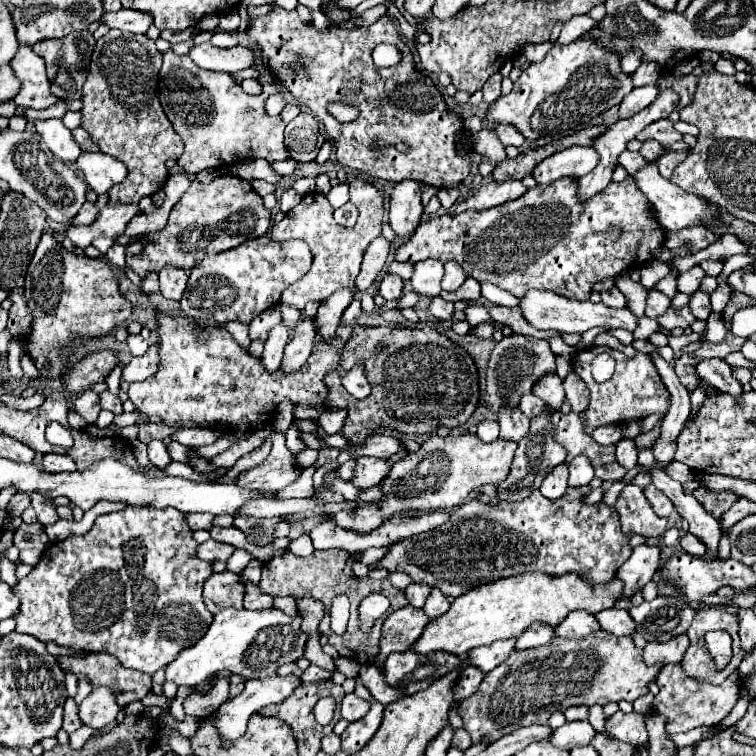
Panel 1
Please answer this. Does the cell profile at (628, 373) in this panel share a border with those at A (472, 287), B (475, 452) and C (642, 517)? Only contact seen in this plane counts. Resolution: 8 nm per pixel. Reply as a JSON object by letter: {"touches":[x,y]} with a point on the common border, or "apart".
{"A":"apart","B":"apart","C":"apart"}

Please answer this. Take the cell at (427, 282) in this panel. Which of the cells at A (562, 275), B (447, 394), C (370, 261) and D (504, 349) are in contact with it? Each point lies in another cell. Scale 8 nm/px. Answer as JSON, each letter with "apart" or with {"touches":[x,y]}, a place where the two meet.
{"A":{"touches":[430,257]},"B":"apart","C":"apart","D":"apart"}

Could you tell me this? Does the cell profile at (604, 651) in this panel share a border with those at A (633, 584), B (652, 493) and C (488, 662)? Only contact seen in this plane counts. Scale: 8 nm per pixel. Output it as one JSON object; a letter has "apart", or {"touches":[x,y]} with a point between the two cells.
{"A":"apart","B":"apart","C":{"touches":[502,662]}}

